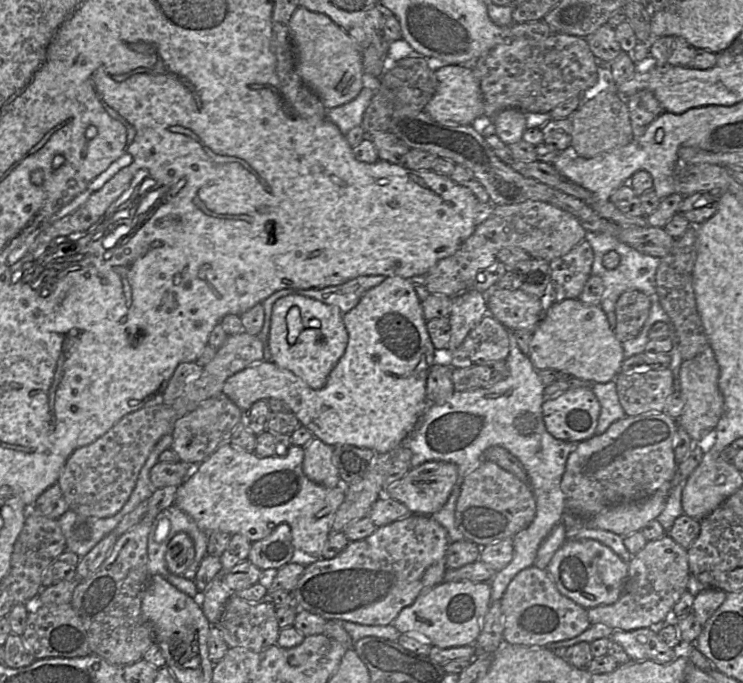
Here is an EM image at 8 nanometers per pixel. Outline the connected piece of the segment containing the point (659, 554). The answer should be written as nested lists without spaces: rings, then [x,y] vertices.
[[[667,534],[648,541],[628,563],[628,576],[619,599],[611,605],[587,609],[591,625],[605,625],[614,631],[634,631],[650,628],[664,621],[681,594],[690,588],[690,571],[687,550]]]

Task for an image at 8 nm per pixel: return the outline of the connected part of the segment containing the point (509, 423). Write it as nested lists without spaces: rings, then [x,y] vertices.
[[[509,331],[509,355],[506,361],[509,375],[493,386],[455,391],[444,404],[429,405],[419,426],[406,441],[406,446],[412,451],[412,468],[428,461],[444,461],[458,466],[458,478],[447,502],[439,511],[431,514],[447,530],[451,543],[466,540],[456,527],[456,502],[464,478],[485,460],[484,451],[490,446],[501,446],[524,466],[535,498],[536,514],[531,524],[513,537],[514,551],[510,563],[491,579],[491,602],[501,600],[509,583],[520,571],[534,566],[541,543],[563,520],[566,509],[561,481],[568,457],[578,446],[578,443],[556,439],[547,431],[542,415],[542,404],[546,399],[545,385],[529,357],[520,350],[512,331]]]

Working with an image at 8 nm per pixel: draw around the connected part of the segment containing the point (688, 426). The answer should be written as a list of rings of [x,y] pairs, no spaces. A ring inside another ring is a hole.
[[[707,346],[694,358],[683,360],[679,371],[680,393],[684,401],[681,416],[676,420],[694,443],[714,430],[724,411],[724,399],[718,385],[719,365],[712,348]]]

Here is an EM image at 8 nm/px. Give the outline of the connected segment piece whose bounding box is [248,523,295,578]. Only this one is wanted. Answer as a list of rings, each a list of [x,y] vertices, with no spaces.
[[[282,523],[268,537],[252,542],[248,561],[261,569],[267,578],[290,563],[294,552],[291,527],[288,523]]]

